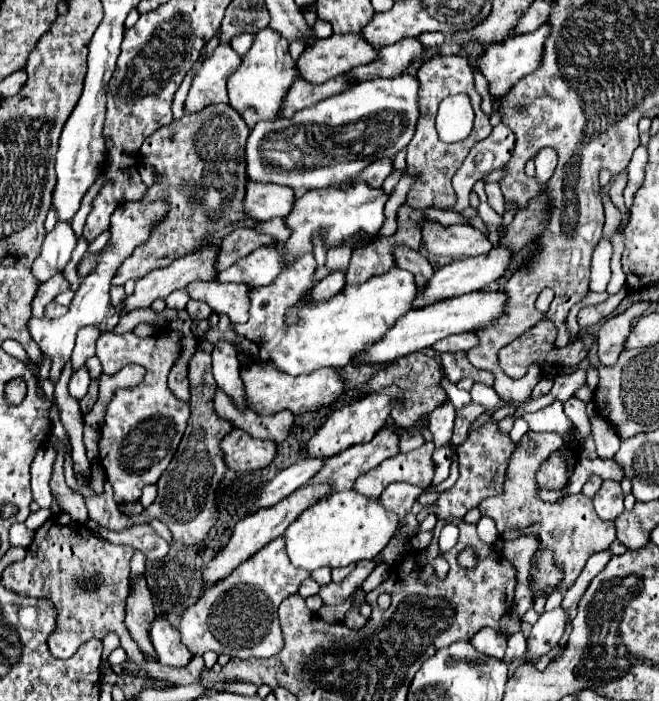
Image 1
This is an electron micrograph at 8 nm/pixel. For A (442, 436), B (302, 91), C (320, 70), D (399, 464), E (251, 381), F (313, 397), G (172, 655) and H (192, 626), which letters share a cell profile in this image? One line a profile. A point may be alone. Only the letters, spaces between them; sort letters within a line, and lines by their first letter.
A
B
C
D
E F
G
H

